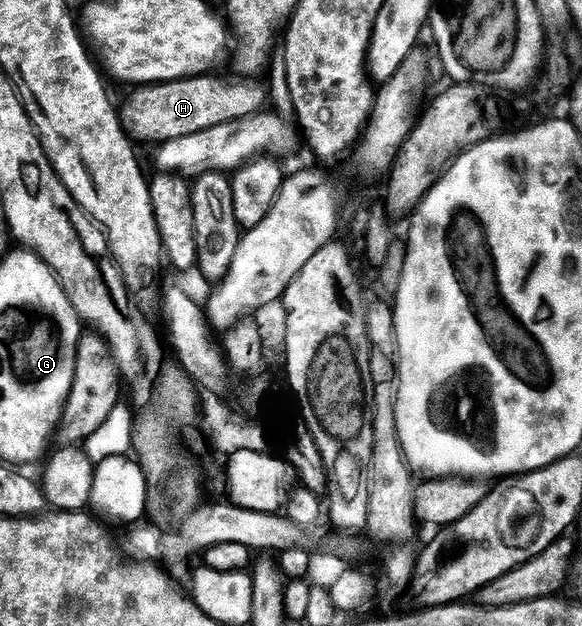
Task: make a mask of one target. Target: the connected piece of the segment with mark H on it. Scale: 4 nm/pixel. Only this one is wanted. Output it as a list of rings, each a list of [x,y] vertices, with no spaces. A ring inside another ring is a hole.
[[[214,76],[177,78],[174,82],[141,84],[122,106],[119,106],[121,127],[134,143],[160,144],[179,140],[183,136],[195,136],[207,128],[215,128],[228,122],[242,122],[253,114],[262,113],[267,106],[266,87],[257,80],[219,82]]]

